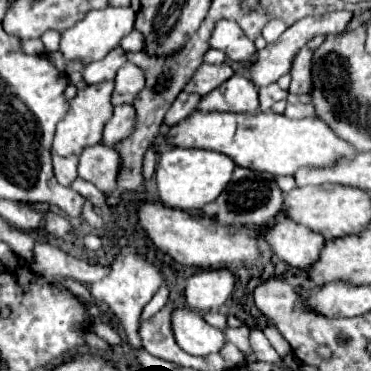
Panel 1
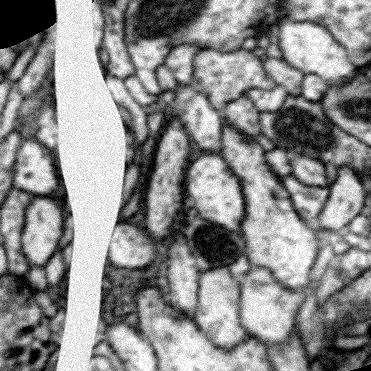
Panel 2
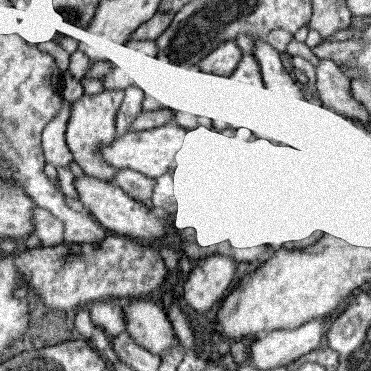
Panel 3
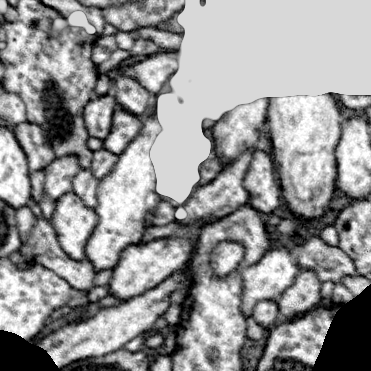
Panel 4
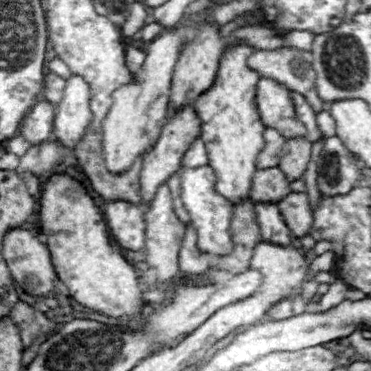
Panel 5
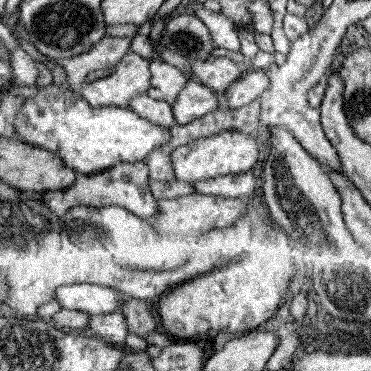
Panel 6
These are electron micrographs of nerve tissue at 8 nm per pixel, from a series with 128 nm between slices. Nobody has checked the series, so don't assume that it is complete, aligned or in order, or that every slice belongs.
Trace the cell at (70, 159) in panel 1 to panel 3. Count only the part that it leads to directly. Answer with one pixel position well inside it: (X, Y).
(56, 151)

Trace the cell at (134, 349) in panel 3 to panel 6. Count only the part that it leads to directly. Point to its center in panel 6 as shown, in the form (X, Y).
(112, 327)

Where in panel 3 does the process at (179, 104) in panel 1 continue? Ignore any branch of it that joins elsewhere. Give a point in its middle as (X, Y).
(188, 120)

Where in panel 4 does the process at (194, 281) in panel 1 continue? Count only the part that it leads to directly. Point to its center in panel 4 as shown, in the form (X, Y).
(264, 191)

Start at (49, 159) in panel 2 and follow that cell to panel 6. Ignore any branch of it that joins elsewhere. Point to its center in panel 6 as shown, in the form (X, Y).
(72, 320)

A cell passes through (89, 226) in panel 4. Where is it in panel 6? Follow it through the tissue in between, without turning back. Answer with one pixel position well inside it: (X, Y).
(131, 77)

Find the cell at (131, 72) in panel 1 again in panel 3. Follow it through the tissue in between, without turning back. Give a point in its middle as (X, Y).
(132, 107)

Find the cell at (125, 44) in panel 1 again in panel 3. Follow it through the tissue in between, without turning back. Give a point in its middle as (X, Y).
(151, 31)

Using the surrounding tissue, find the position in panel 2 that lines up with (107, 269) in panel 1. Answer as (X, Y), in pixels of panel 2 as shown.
(48, 144)

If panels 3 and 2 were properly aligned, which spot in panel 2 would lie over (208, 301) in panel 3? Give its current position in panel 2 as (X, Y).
(125, 251)

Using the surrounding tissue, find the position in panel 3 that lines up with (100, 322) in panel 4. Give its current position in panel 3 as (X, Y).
(22, 173)

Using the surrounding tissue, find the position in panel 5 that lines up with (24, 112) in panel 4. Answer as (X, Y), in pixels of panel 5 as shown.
(363, 182)

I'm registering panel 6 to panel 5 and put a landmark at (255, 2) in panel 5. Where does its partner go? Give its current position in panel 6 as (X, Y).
(0, 109)

